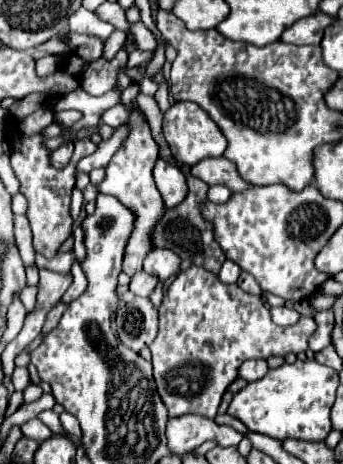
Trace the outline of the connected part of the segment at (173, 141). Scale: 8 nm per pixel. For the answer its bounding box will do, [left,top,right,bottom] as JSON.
[163,102,227,166]

